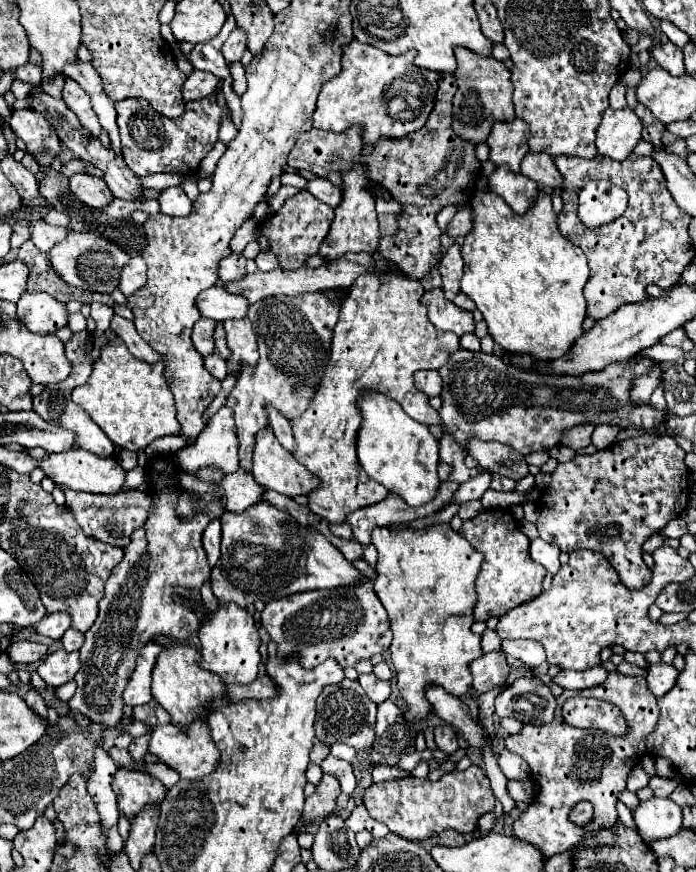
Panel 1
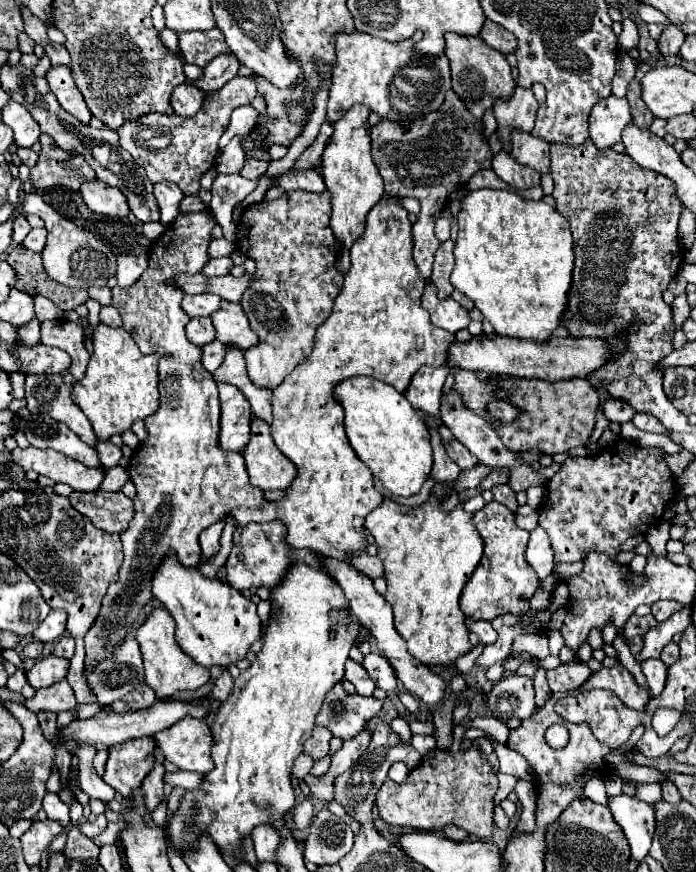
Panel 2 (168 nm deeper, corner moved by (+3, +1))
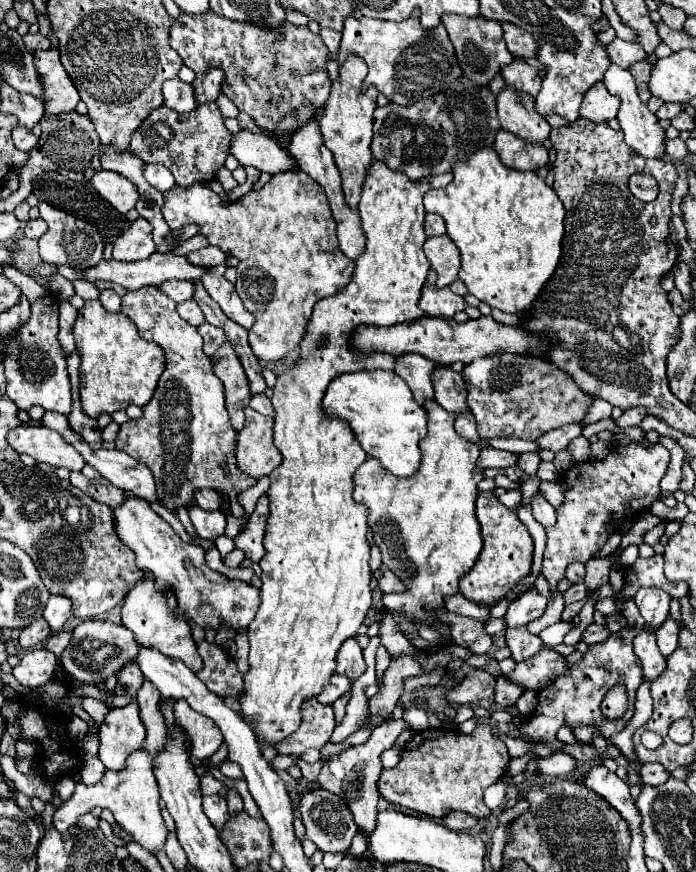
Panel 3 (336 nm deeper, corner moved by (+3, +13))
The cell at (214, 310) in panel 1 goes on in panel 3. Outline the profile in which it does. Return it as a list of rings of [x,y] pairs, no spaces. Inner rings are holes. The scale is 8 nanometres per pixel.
[[[168,280],[168,284],[162,284],[160,290],[172,298],[174,302],[184,302],[190,300],[194,294],[194,284],[188,280]]]

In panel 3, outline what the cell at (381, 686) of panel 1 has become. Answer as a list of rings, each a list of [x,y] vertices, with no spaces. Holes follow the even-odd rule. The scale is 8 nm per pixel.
[[[348,638],[342,648],[340,656],[336,656],[336,674],[344,674],[350,680],[356,680],[364,674],[366,662],[362,658],[362,648],[358,646],[356,638]]]

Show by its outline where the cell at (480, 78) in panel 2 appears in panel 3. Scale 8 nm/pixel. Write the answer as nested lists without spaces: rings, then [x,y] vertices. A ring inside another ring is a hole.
[[[444,14],[442,22],[450,34],[450,40],[456,48],[456,58],[460,62],[460,68],[466,78],[470,78],[478,86],[488,86],[488,82],[494,78],[494,74],[514,60],[514,56],[508,52],[504,38],[502,38],[502,26],[494,20],[488,20],[484,16],[458,16],[458,14]]]

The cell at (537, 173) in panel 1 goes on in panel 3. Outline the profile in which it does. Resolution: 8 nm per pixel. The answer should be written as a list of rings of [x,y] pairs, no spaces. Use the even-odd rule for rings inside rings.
[[[506,86],[496,96],[496,104],[504,130],[528,142],[544,142],[548,138],[550,124],[536,112],[532,96],[524,96],[524,92],[512,92],[512,88]]]

